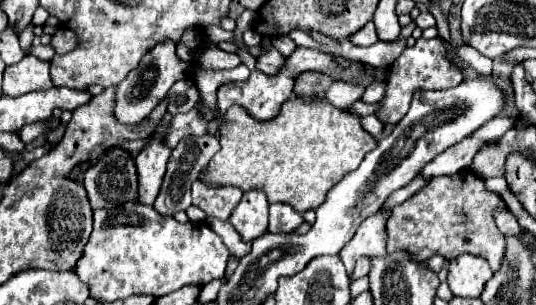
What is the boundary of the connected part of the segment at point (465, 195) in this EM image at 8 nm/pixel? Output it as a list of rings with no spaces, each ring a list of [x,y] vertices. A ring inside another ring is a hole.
[[[459,172],[455,176],[437,176],[429,180],[419,192],[415,192],[409,200],[395,206],[387,220],[387,252],[405,252],[415,262],[427,262],[431,256],[443,256],[447,262],[457,258],[459,254],[475,254],[489,262],[491,270],[497,272],[503,264],[507,238],[503,232],[495,228],[495,208],[505,208],[505,200],[485,188],[485,180],[475,176],[473,172]]]

